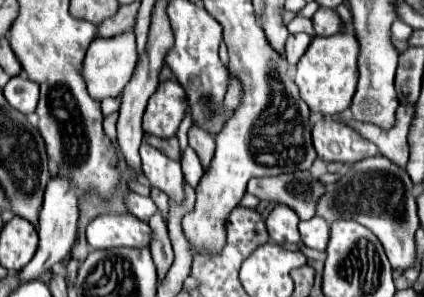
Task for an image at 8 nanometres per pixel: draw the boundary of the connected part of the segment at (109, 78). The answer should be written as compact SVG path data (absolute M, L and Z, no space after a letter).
M126 31L126 33L120 33L118 37L110 37L110 39L104 39L104 37L94 39L88 47L84 67L82 67L82 77L86 81L90 97L94 97L96 101L102 101L106 97L118 97L122 93L124 85L130 81L136 61L138 61L138 51L136 51L134 31Z

